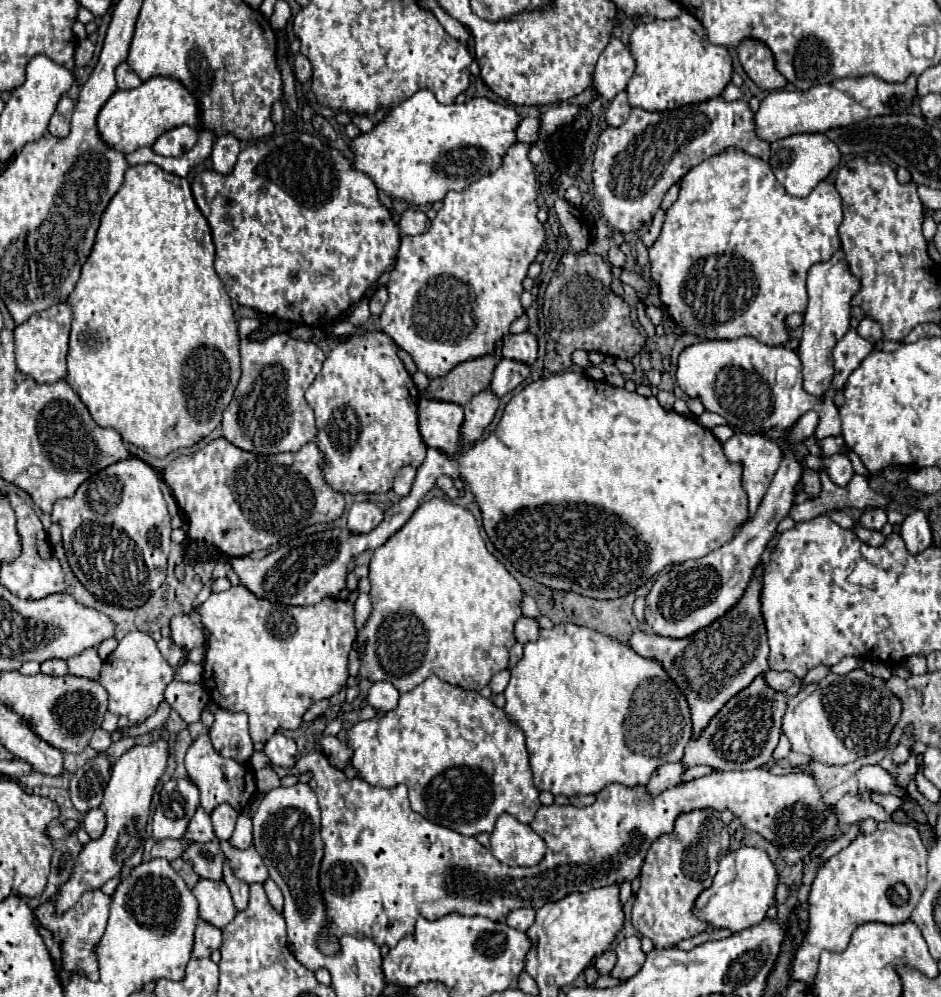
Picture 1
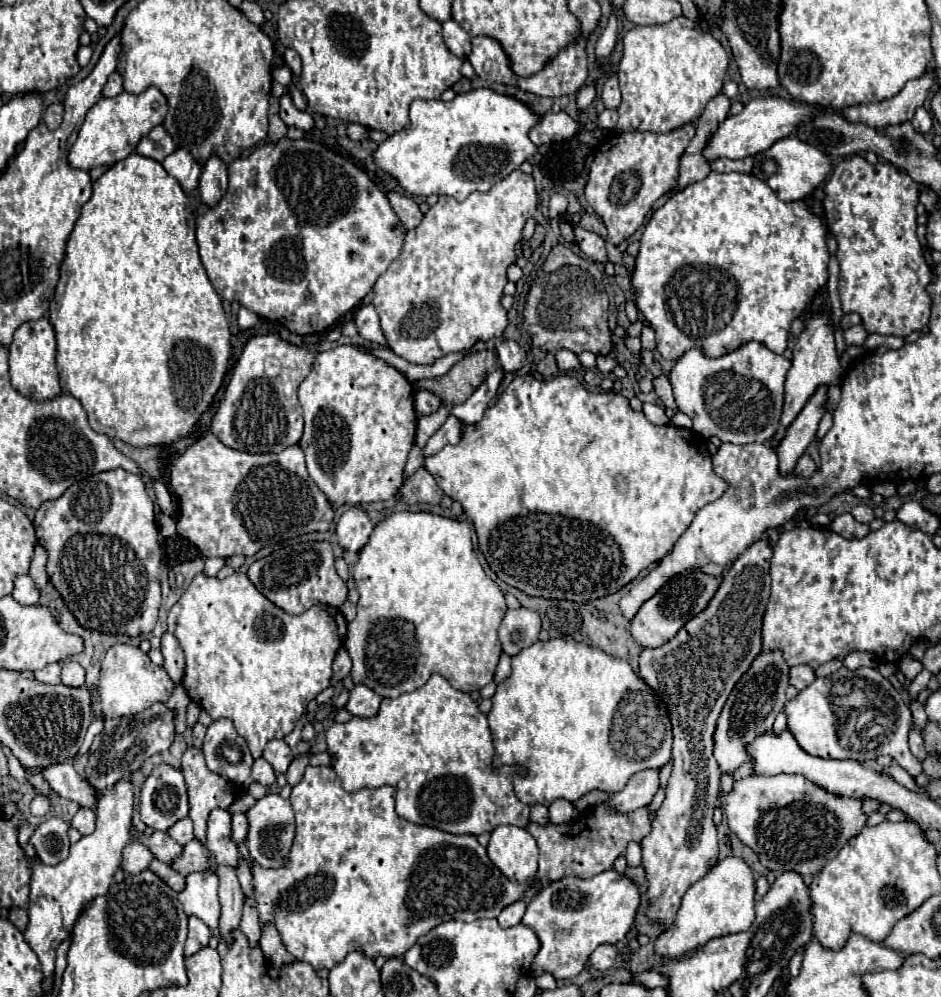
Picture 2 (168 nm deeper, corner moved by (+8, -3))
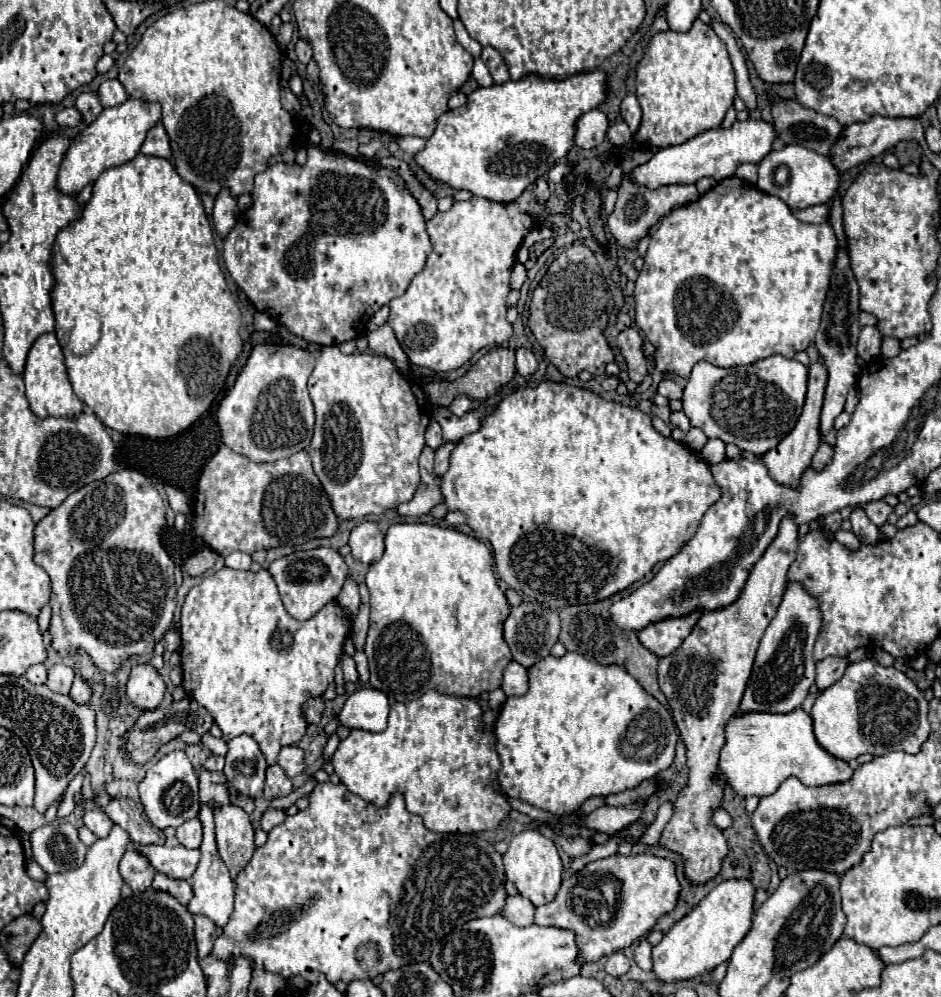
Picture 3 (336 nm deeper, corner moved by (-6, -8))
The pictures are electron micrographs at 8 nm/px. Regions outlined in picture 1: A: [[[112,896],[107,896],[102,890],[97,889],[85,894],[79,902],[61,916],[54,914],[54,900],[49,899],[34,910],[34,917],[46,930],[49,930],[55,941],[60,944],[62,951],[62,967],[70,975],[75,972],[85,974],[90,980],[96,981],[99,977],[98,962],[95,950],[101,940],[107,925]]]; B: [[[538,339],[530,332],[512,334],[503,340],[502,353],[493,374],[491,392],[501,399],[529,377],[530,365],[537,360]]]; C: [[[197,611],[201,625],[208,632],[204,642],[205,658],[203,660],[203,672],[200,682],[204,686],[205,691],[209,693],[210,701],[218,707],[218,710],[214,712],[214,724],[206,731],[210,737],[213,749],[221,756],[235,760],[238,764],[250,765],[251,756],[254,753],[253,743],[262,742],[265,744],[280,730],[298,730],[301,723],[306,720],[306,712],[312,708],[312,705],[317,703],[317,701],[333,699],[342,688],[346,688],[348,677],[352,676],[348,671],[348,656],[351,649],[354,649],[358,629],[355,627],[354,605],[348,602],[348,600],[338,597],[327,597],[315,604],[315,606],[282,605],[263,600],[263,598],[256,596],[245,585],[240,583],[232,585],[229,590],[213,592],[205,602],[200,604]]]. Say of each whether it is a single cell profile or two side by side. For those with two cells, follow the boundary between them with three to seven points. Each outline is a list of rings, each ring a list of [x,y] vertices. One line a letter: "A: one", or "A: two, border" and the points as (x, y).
A: one
B: two, border (500, 358), (515, 359), (518, 362), (529, 365)
C: two, border (218, 707), (235, 712), (241, 711), (247, 717), (249, 735), (254, 742)

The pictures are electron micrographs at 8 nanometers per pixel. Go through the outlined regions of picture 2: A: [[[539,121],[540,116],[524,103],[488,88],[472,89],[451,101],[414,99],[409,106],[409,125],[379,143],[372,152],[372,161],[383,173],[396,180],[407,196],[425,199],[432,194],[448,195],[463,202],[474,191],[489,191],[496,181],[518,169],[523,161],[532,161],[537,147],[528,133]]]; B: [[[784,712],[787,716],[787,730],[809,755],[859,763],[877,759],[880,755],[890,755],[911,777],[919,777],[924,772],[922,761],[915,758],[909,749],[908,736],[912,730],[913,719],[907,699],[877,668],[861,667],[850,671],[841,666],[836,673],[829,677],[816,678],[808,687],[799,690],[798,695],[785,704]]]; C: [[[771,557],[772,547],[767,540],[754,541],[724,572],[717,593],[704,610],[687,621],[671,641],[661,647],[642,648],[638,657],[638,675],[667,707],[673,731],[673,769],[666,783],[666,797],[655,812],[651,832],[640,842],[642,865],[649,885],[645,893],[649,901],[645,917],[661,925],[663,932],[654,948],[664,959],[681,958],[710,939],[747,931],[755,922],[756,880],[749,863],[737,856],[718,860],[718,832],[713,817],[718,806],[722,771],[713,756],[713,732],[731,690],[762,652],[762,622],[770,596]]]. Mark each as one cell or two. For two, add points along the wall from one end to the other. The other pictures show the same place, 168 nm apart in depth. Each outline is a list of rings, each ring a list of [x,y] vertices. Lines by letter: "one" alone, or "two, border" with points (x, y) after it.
A: one
B: one
C: two, border (718, 860), (682, 895), (678, 909), (674, 914), (674, 919), (663, 931)

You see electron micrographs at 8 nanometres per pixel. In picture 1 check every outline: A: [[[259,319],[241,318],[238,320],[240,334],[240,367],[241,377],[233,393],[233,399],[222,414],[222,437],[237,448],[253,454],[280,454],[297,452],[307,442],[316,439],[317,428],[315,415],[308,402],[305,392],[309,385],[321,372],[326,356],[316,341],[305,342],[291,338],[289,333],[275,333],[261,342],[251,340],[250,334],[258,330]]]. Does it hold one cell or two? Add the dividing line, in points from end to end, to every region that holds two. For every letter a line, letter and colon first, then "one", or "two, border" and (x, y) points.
A: one

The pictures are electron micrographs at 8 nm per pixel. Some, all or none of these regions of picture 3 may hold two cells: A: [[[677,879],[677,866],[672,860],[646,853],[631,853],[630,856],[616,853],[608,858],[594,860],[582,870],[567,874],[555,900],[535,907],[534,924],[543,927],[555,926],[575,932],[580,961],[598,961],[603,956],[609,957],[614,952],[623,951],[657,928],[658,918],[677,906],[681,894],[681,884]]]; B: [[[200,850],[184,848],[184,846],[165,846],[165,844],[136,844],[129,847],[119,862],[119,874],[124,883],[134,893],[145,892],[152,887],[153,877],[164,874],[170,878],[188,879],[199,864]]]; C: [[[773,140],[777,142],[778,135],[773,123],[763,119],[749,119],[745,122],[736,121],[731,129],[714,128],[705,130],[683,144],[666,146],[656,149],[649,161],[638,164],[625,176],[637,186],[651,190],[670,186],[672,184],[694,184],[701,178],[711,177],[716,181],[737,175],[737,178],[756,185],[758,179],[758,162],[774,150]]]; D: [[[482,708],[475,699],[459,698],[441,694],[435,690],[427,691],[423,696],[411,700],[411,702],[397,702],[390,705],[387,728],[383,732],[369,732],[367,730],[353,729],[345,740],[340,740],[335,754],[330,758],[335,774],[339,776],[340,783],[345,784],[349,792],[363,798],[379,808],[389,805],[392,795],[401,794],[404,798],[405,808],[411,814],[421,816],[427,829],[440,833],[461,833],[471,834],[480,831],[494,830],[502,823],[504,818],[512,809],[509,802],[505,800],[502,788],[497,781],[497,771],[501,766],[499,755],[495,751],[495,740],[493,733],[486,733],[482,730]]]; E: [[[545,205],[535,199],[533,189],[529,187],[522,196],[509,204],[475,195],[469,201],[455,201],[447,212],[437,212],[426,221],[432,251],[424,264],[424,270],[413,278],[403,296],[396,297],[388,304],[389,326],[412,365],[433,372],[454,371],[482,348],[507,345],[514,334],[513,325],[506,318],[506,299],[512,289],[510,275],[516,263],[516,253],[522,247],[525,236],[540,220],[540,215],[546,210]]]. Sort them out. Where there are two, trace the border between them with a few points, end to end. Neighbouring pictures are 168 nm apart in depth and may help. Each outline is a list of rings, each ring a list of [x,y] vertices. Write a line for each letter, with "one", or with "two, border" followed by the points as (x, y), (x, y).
A: one
B: two, border (133, 845), (145, 859), (156, 872)
C: two, border (757, 165), (743, 162), (736, 168), (736, 174)
D: one
E: one

